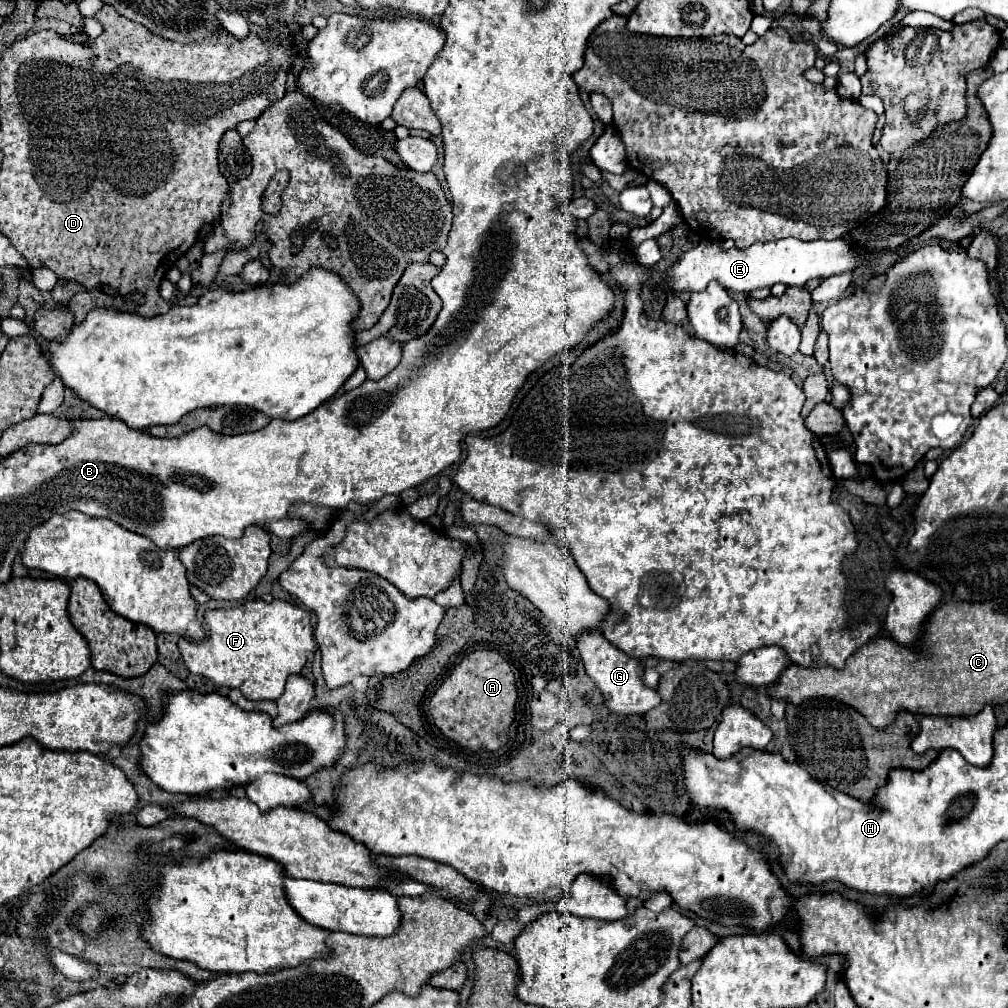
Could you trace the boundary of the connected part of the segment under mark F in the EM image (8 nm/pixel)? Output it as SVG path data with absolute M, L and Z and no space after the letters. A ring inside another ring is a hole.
M251 600L251 602L245 602L241 606L235 606L235 608L217 608L217 610L207 610L205 612L205 622L209 626L209 636L203 640L203 642L191 642L186 643L186 639L181 638L178 641L178 647L185 660L185 666L193 672L193 674L199 674L199 676L205 676L205 678L211 678L215 684L221 684L221 686L227 686L227 688L237 688L243 692L243 696L247 700L277 700L281 694L283 694L283 688L285 688L285 680L287 676L291 674L299 674L301 668L305 666L307 662L307 656L311 652L317 650L317 642L315 642L315 636L313 636L313 626L311 626L311 616L307 610L303 610L301 606L295 606L295 604L289 604L285 600L273 600L273 602L263 602L263 600Z

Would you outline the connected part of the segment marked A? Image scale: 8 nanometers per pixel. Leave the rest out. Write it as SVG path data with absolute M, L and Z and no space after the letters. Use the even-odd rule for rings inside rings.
M475 650L469 656L465 656L461 660L461 664L455 666L455 670L451 672L453 682L449 688L449 694L445 696L445 684L439 686L439 690L435 692L435 696L429 702L429 712L433 716L435 726L451 740L455 740L457 744L461 744L463 748L471 748L477 750L481 746L485 746L487 750L497 750L503 744L507 744L509 740L509 728L515 720L515 677L511 666L507 664L507 660L491 650Z

